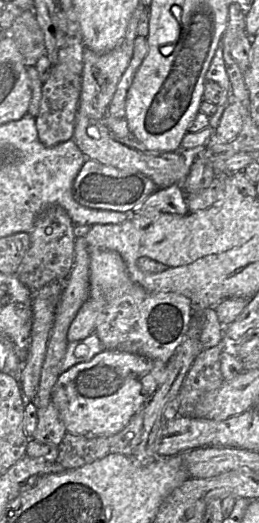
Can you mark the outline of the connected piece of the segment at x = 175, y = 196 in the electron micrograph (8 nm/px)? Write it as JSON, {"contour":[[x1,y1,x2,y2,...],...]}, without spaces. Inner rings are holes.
{"contour":[[171,185,158,189,133,213,144,214,150,211,186,215,189,213,186,194,181,185]]}

